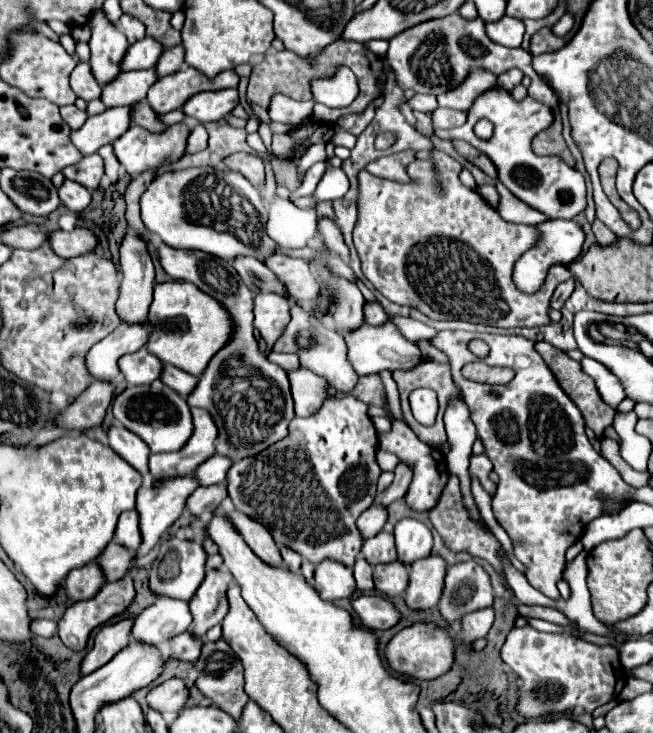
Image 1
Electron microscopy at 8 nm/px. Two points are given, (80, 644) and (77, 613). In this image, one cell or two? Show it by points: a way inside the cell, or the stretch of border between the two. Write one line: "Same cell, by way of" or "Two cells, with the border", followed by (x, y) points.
Same cell, by way of (81, 643)

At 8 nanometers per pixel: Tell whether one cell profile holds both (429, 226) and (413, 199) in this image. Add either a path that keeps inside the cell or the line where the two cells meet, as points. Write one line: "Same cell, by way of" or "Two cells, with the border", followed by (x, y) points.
Same cell, by way of (418, 215)

